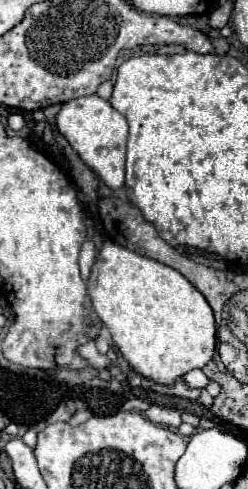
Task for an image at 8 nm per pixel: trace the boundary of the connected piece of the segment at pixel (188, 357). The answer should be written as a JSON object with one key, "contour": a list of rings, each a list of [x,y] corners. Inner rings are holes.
{"contour":[[[107,240],[99,250],[87,280],[87,296],[123,358],[153,382],[173,384],[185,372],[203,368],[215,354],[217,328],[205,296],[177,270],[139,256],[113,240]]]}

